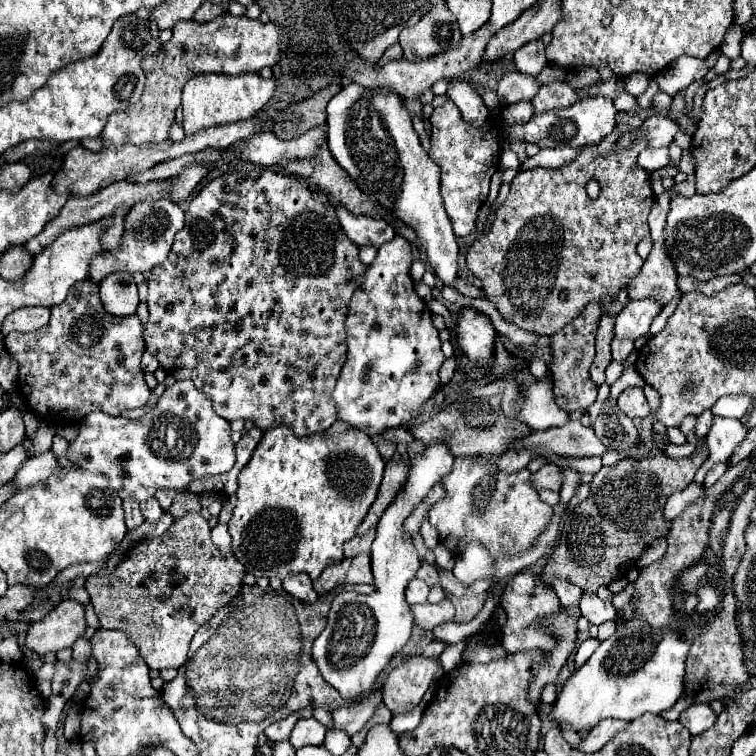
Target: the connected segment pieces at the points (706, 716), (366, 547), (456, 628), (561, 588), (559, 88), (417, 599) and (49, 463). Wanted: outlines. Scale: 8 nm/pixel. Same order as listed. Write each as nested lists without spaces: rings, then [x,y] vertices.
[[[694,703],[690,705],[686,711],[680,713],[678,721],[690,731],[692,737],[708,731],[710,727],[716,725],[716,713],[712,711],[710,705],[704,705],[704,703]]]
[[[370,529],[366,535],[362,537],[354,537],[348,545],[346,545],[346,557],[358,555],[358,553],[370,553],[370,545],[374,541],[374,529]]]
[[[489,597],[478,615],[468,623],[444,623],[432,629],[432,633],[436,635],[436,639],[444,641],[444,643],[460,643],[464,639],[474,635],[480,631],[484,624],[491,618],[495,607],[498,603],[498,598]]]
[[[554,577],[554,581],[550,581],[552,589],[556,591],[560,603],[564,607],[570,607],[570,605],[578,605],[580,603],[580,597],[582,597],[582,589],[578,589],[576,585],[570,585],[568,581],[562,581],[558,577]]]
[[[554,81],[554,83],[546,83],[540,87],[538,95],[532,99],[532,105],[538,113],[550,111],[550,109],[562,109],[562,107],[570,107],[578,101],[578,93],[576,89],[570,87],[570,83],[566,81]]]
[[[412,579],[412,581],[408,583],[408,587],[406,587],[406,601],[408,601],[410,605],[414,605],[414,603],[424,603],[426,597],[428,597],[428,591],[430,591],[430,587],[428,587],[424,581]]]
[[[46,451],[46,453],[36,455],[36,457],[28,457],[22,463],[22,467],[18,469],[18,473],[14,477],[14,483],[20,489],[26,489],[26,487],[30,487],[34,483],[44,481],[54,469],[58,469],[58,461],[52,455],[52,451]]]

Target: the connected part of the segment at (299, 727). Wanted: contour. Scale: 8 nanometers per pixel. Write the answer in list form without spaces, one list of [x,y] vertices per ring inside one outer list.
[[[314,717],[300,719],[296,723],[296,727],[292,729],[290,743],[294,745],[294,749],[306,747],[306,745],[322,745],[324,735],[326,735],[326,727],[322,723],[318,723]]]

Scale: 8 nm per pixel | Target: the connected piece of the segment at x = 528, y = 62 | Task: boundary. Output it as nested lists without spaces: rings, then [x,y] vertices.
[[[530,41],[514,53],[516,69],[520,73],[532,75],[532,77],[536,77],[546,63],[548,63],[548,59],[544,55],[544,43],[542,41]]]

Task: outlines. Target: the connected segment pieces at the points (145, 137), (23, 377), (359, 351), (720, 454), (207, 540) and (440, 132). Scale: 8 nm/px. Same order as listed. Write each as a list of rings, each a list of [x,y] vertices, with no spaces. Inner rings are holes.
[[[230,13],[216,17],[208,23],[178,21],[172,29],[172,39],[154,55],[144,59],[146,87],[136,105],[108,117],[102,137],[106,147],[120,145],[146,145],[168,139],[168,129],[174,121],[174,111],[180,105],[180,93],[190,75],[196,73],[258,73],[262,67],[278,65],[280,31],[274,23],[260,23],[258,19],[234,17]]]
[[[82,281],[72,285],[66,301],[50,309],[50,321],[46,327],[34,333],[12,331],[4,337],[4,347],[18,363],[18,387],[28,399],[36,415],[46,423],[76,423],[92,411],[102,411],[108,415],[122,415],[124,411],[146,405],[151,390],[144,381],[144,371],[140,367],[140,357],[144,353],[142,325],[136,315],[130,317],[110,317],[104,311],[98,285]]]
[[[396,235],[392,241],[378,249],[376,259],[368,265],[362,283],[354,291],[346,315],[346,335],[348,335],[348,355],[340,371],[336,389],[332,393],[338,419],[346,421],[350,427],[364,431],[370,437],[384,433],[386,429],[410,425],[422,411],[424,403],[440,387],[438,369],[444,361],[438,331],[432,325],[432,311],[416,295],[410,277],[412,249],[410,243]]]
[[[714,417],[712,427],[706,435],[706,445],[710,449],[710,457],[708,461],[696,471],[694,483],[704,483],[704,475],[706,471],[714,465],[714,463],[726,463],[730,459],[730,455],[734,453],[736,445],[744,439],[746,435],[746,427],[738,421],[738,419],[728,419],[728,417]]]
[[[190,511],[174,519],[166,533],[136,543],[112,573],[98,573],[86,579],[86,591],[100,619],[100,625],[104,629],[124,631],[128,639],[138,647],[140,657],[150,669],[162,671],[170,667],[182,667],[188,657],[188,645],[198,627],[204,625],[232,597],[236,597],[242,587],[242,579],[246,575],[244,565],[232,555],[222,555],[220,549],[212,543],[210,531],[212,529],[208,521],[200,513]]]
[[[446,99],[446,103],[442,107],[436,107],[432,117],[430,117],[430,123],[432,123],[432,133],[430,133],[430,159],[438,163],[440,171],[442,171],[442,177],[440,177],[440,195],[444,199],[444,207],[446,207],[446,213],[452,221],[452,227],[454,227],[454,233],[456,237],[464,237],[468,235],[474,225],[476,225],[476,213],[478,209],[486,203],[488,199],[488,185],[490,185],[490,177],[498,171],[498,157],[500,157],[500,137],[498,133],[478,133],[478,127],[472,127],[468,125],[462,117],[460,117],[460,111],[458,107]]]

